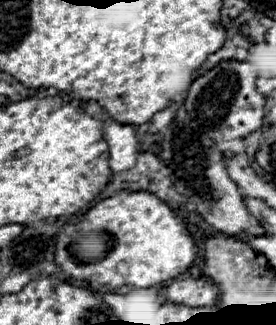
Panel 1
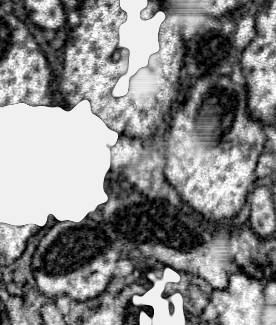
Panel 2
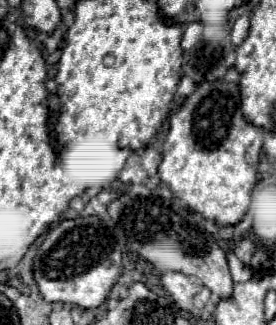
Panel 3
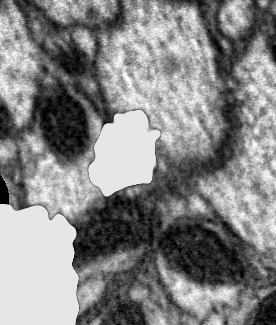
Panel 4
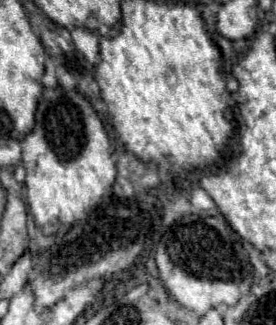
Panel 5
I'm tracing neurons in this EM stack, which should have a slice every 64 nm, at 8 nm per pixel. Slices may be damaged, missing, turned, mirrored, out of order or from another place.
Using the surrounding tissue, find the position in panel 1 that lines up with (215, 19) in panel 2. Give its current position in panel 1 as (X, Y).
(4, 253)

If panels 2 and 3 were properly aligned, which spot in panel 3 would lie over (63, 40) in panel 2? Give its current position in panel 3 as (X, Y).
(61, 39)

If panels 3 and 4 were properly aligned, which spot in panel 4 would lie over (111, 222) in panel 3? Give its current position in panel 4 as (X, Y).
(164, 222)

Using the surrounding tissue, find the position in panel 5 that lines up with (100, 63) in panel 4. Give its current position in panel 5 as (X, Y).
(100, 65)

